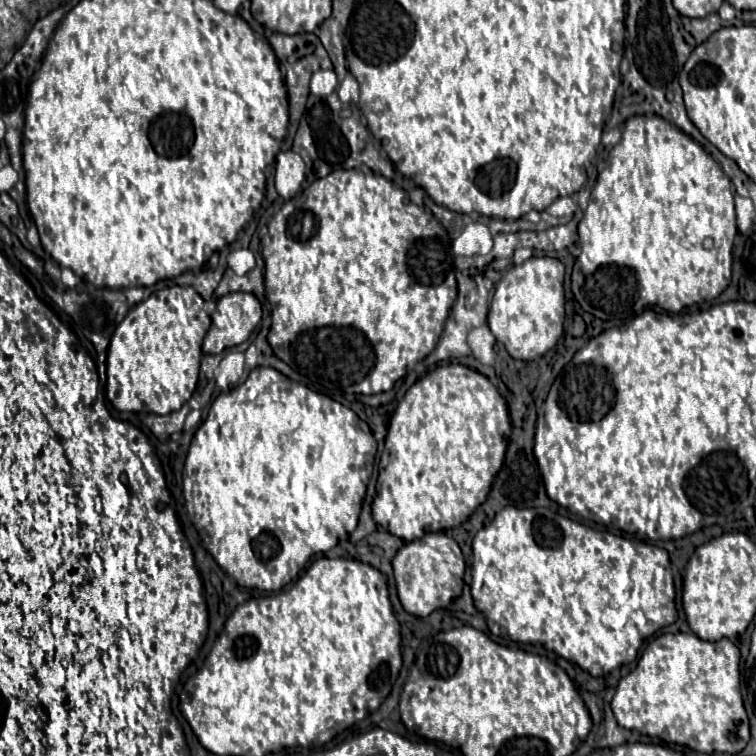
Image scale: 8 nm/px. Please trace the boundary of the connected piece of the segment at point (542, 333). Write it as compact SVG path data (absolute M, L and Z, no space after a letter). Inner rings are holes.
M530 257L522 265L512 265L492 295L488 327L496 341L504 343L514 359L532 361L550 351L564 333L565 296L562 289L565 267L554 257Z

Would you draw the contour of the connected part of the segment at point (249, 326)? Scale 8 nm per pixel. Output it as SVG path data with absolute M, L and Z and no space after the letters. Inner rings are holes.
M228 293L220 297L202 351L214 355L244 343L260 319L262 307L252 293Z

